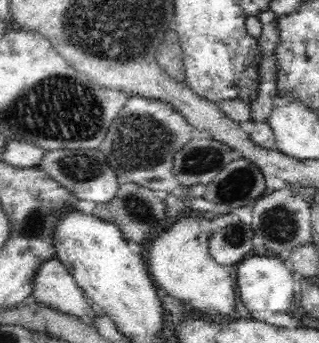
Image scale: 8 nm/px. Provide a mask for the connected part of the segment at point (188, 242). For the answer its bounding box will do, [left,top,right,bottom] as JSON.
[142,209,236,319]

